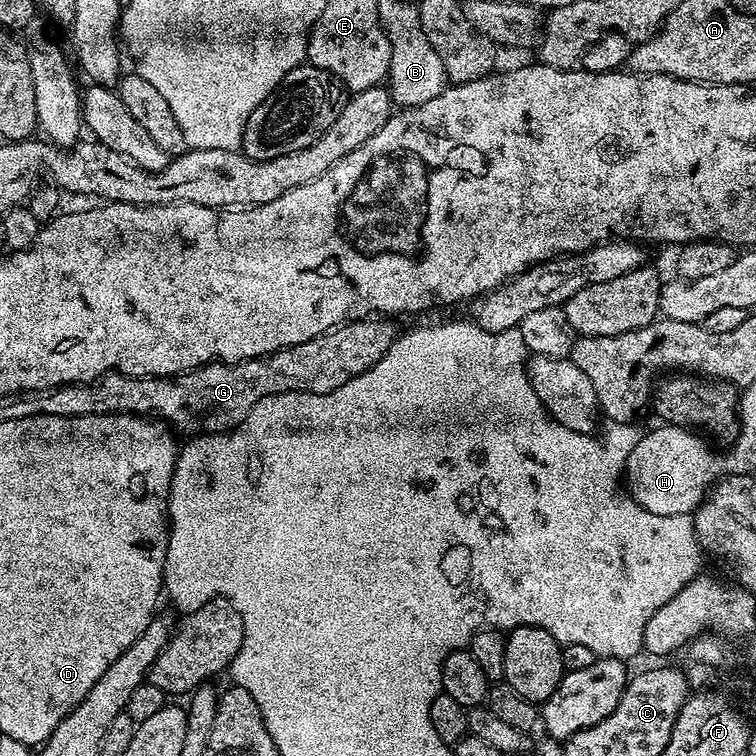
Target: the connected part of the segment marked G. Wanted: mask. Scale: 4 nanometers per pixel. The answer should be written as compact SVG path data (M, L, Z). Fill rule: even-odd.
M388 318L354 320L310 338L310 342L295 344L268 356L242 360L239 364L203 364L200 368L193 368L192 371L182 372L178 376L127 376L121 372L108 372L105 376L87 380L84 384L64 384L60 388L43 388L40 392L17 394L5 403L8 405L5 406L2 416L5 420L13 420L27 416L93 416L107 412L129 412L131 416L155 418L169 425L172 423L178 431L188 432L187 434L230 432L251 414L253 406L262 402L262 398L283 392L326 394L333 392L350 378L370 370L396 340L398 328L392 324L395 323Z

